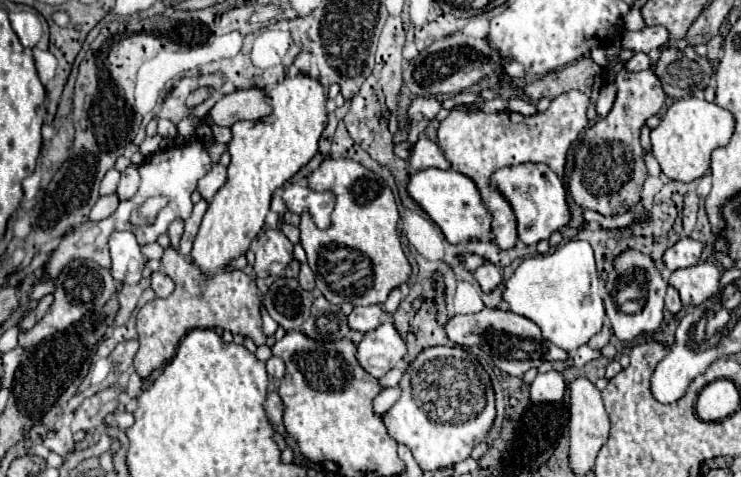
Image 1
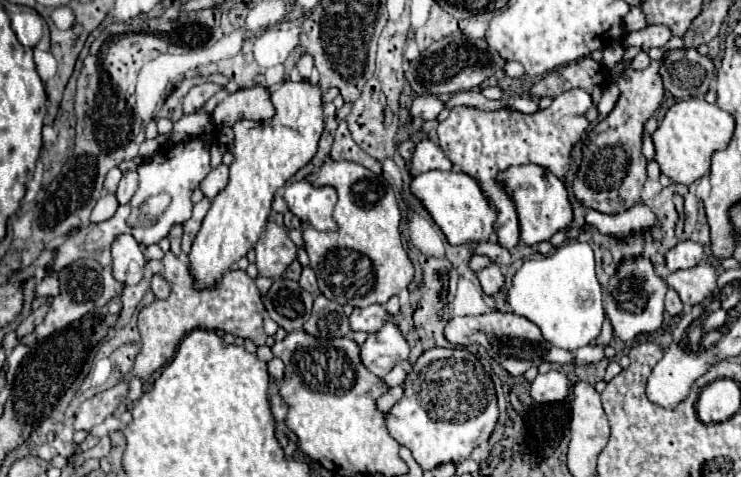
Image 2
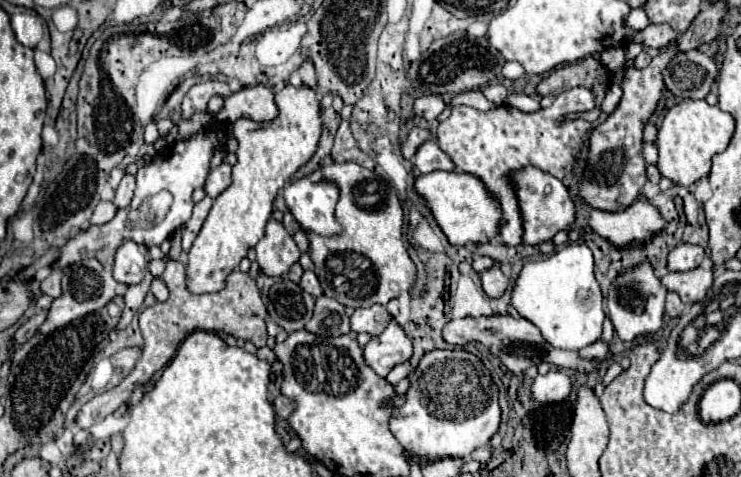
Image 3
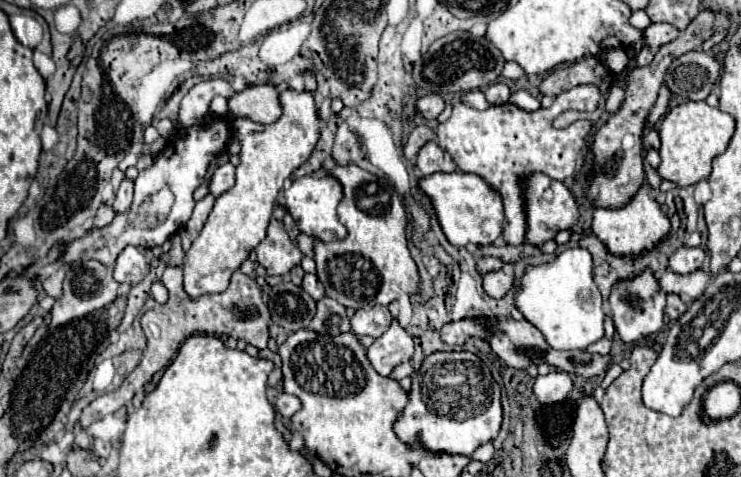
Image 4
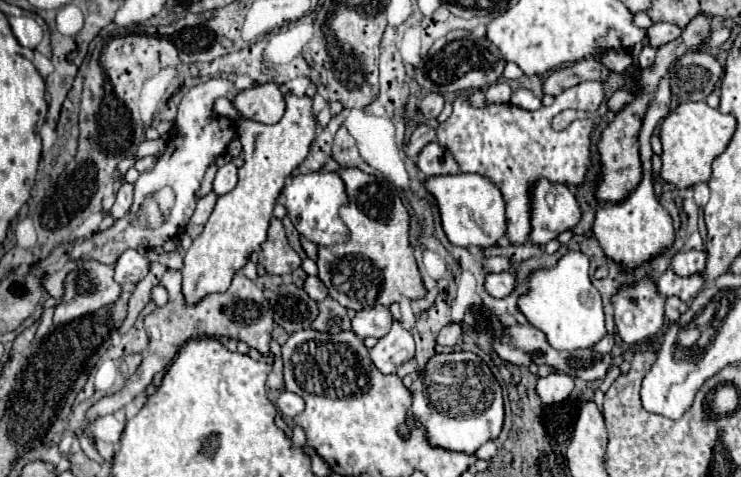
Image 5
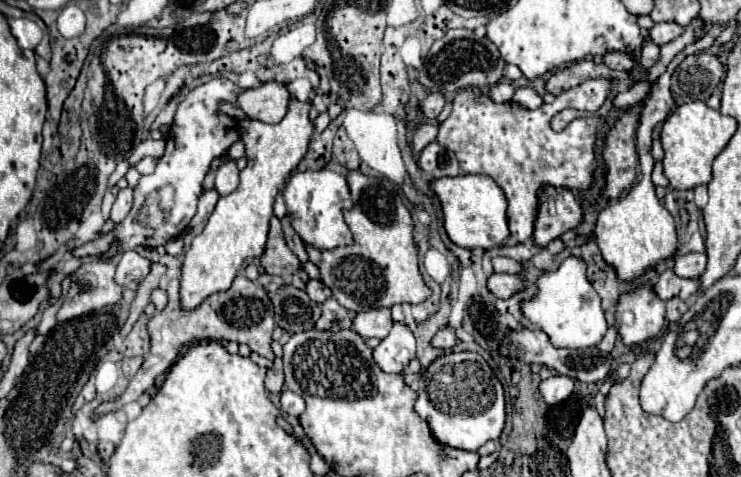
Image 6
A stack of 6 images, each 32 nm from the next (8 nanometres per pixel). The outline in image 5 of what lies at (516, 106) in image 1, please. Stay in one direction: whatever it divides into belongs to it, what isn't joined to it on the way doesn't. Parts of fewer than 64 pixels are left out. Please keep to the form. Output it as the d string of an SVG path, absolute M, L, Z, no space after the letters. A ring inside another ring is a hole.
M524 88L522 90L516 90L512 94L510 102L516 104L516 106L520 106L520 108L524 108L524 110L538 110L542 106L542 102L530 90L524 90Z

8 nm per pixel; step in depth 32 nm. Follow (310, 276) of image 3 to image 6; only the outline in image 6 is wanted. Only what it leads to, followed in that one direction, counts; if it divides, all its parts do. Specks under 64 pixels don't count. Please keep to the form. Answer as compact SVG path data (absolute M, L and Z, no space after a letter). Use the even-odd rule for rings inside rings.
M308 280L306 282L306 294L314 300L314 302L318 302L318 304L322 304L322 300L326 300L326 298L330 298L330 288L326 288L326 284L322 284L320 280Z

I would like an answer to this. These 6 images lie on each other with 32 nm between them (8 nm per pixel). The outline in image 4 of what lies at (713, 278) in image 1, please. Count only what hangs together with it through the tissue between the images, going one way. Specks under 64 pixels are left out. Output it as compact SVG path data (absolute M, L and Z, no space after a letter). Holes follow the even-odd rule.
M694 270L690 274L676 274L676 272L666 272L660 278L660 286L666 294L678 294L684 304L690 304L698 298L702 298L706 286L710 284L712 276L706 270Z

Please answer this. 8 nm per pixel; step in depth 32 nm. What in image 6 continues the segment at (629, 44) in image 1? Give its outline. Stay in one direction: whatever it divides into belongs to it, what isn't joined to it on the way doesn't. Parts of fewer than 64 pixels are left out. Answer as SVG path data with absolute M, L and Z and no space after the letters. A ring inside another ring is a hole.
M660 22L660 24L654 24L654 28L650 28L650 40L654 44L662 46L662 44L668 44L674 38L678 38L682 32L684 32L684 28L674 22Z

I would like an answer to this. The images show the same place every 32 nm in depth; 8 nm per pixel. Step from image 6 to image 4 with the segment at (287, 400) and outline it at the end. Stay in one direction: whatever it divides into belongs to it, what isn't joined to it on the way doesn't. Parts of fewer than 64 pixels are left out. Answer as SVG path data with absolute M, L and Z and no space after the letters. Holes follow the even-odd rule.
M280 394L276 398L276 410L280 416L284 418L290 418L294 412L298 412L300 408L300 400L296 396L290 396L290 394Z

